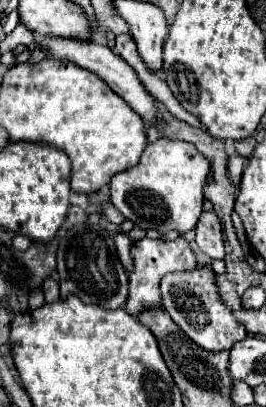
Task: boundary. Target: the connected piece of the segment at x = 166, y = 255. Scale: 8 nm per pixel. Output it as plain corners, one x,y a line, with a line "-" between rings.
180,236
176,240
150,240
144,238
140,242
132,244
132,258
134,258
134,270
128,274
130,278
130,296
126,302
126,310
136,316
138,312
142,312
144,308
152,308
152,306
162,306
160,300
160,278
168,272
182,272
182,270
192,270
196,266
196,256
190,248
190,244

